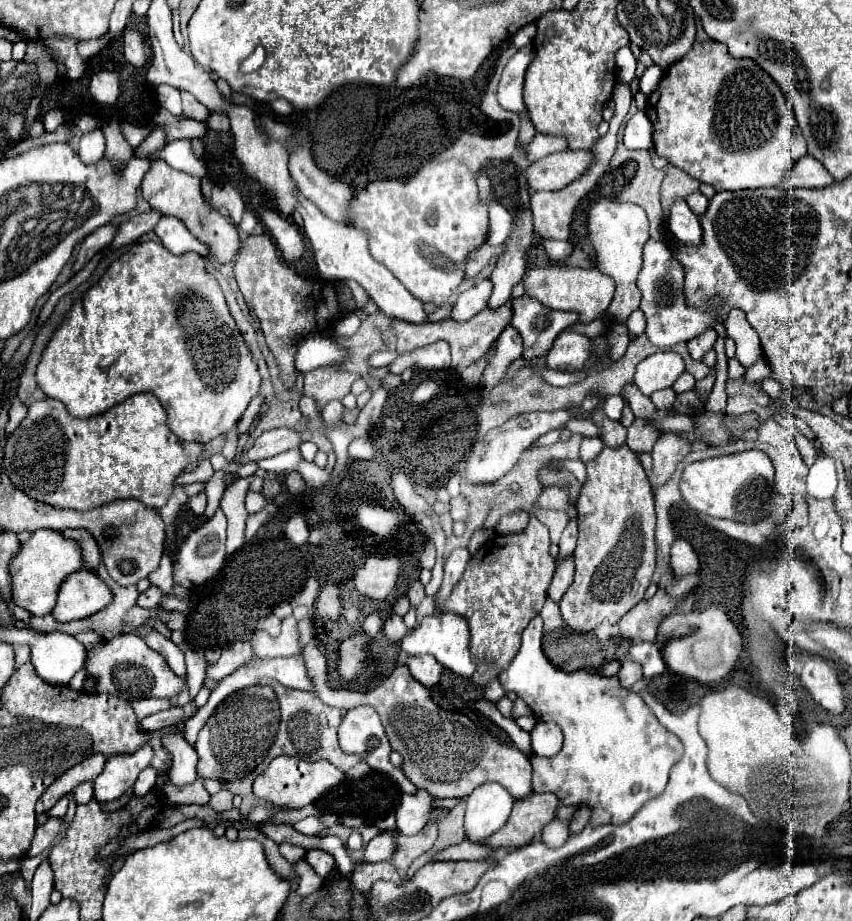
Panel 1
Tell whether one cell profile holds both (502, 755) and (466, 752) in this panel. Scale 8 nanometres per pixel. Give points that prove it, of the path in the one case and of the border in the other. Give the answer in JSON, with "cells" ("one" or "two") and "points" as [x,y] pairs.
{"cells":"one","points":[[486,744]]}

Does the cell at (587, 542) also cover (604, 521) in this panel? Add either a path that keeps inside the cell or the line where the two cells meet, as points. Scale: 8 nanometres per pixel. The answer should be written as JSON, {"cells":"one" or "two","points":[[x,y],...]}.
{"cells":"one","points":[[593,529]]}

